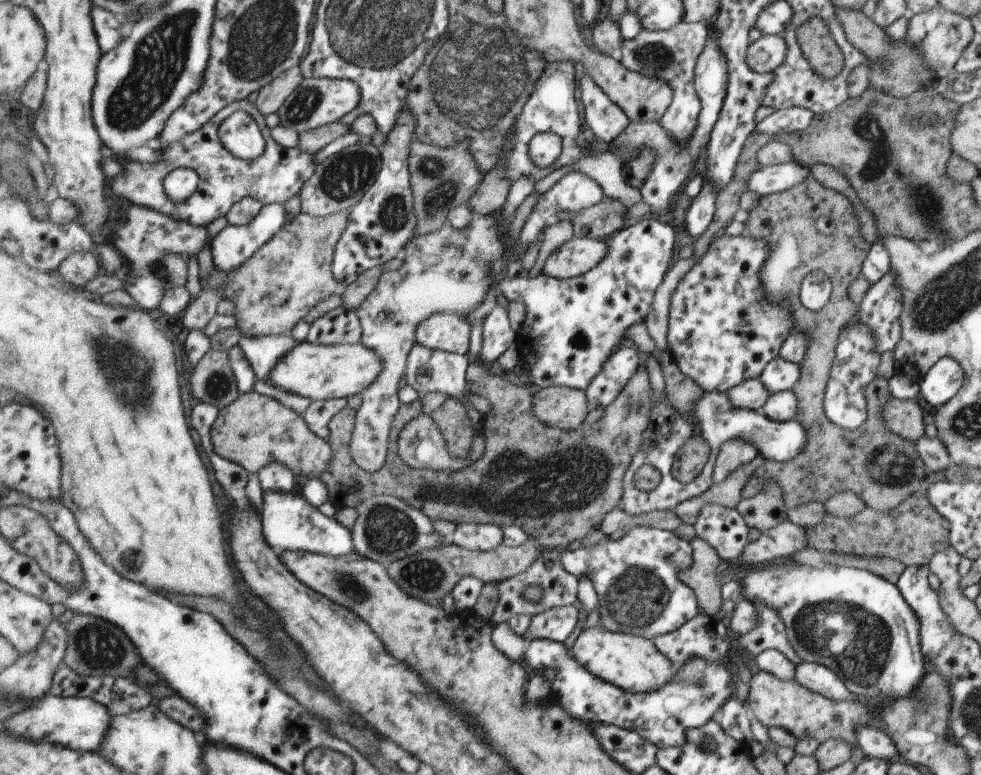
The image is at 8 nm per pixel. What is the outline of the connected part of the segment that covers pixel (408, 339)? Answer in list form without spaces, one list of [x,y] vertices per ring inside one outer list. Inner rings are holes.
[[[475,213],[472,221],[463,228],[455,228],[447,222],[443,228],[435,232],[413,238],[403,252],[404,263],[394,271],[385,271],[375,290],[357,309],[357,315],[362,320],[364,328],[362,343],[378,352],[384,360],[384,372],[362,393],[357,428],[353,435],[353,458],[367,472],[380,471],[387,462],[390,432],[402,405],[399,396],[400,387],[405,381],[408,354],[416,343],[418,327],[424,320],[439,313],[467,315],[475,308],[479,308],[485,300],[489,300],[489,292],[493,292],[493,288],[497,286],[497,272],[493,272],[493,264],[499,262],[503,254],[505,254],[505,244],[501,240],[501,230],[497,226],[497,221],[490,215]]]

